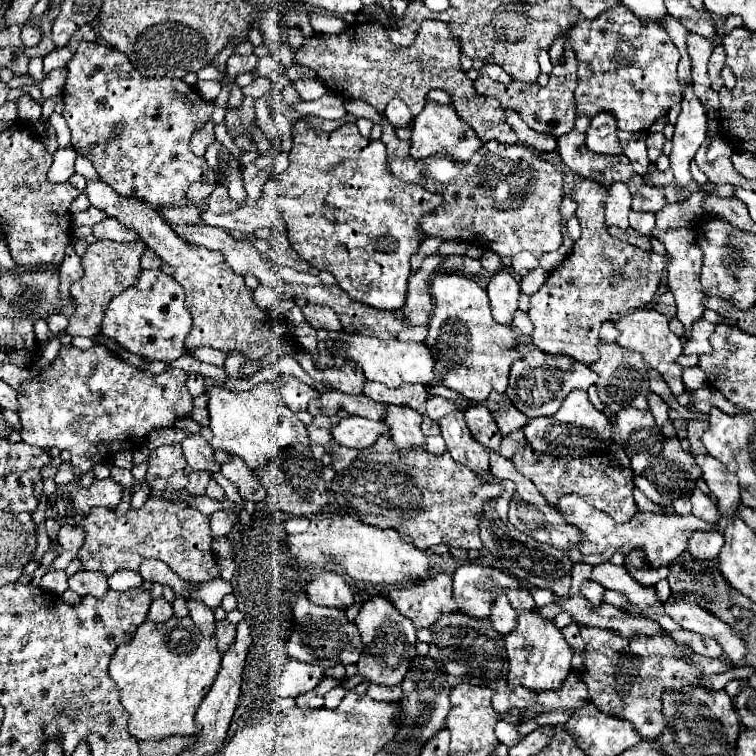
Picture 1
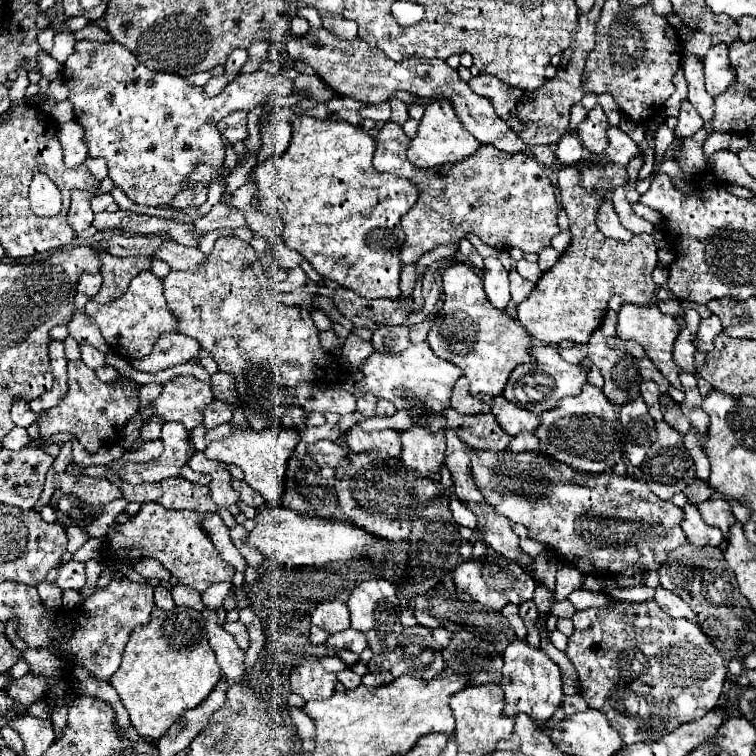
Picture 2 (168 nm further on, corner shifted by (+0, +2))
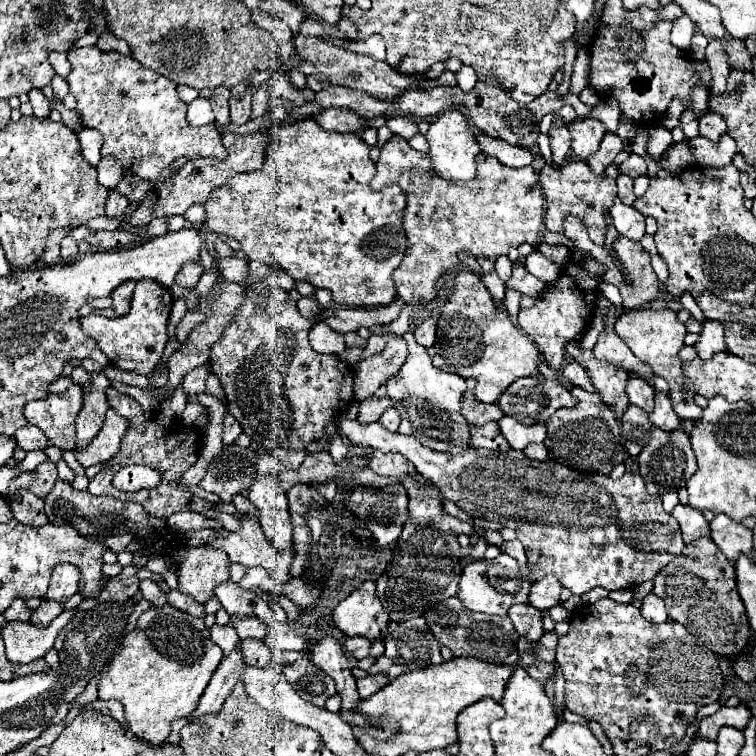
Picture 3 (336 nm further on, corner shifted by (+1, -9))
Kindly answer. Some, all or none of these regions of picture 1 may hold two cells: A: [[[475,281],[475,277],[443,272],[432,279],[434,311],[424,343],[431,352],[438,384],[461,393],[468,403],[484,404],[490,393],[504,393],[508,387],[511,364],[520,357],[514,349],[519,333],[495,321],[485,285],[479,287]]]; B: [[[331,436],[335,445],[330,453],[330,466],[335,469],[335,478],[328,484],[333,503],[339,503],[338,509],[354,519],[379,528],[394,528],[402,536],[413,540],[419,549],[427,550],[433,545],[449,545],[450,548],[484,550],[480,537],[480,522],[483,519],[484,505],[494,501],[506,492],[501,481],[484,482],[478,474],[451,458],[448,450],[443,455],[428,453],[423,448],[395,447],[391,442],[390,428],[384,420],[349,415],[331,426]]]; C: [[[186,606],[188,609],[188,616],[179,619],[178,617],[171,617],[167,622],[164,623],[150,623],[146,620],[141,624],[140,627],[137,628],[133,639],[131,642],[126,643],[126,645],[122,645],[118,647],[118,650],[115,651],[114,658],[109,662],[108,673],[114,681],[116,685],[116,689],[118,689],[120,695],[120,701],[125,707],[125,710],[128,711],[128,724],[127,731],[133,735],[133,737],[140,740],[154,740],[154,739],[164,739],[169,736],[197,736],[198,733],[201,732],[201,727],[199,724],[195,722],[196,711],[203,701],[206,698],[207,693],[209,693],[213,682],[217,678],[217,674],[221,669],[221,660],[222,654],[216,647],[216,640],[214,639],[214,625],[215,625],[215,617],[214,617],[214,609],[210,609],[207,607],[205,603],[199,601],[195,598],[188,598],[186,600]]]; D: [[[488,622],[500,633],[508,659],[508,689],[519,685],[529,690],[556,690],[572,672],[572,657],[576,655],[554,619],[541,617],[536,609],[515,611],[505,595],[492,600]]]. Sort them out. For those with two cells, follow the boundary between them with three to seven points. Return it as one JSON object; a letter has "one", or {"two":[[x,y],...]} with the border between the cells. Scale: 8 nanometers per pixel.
{"A":"one","B":{"two":[[388,437],[381,435],[372,445],[361,449],[341,445],[335,446]]},"C":{"two":[[189,616],[191,621],[204,634],[213,636]]},"D":{"two":[[518,612],[515,615],[515,625],[511,630],[500,634]]}}

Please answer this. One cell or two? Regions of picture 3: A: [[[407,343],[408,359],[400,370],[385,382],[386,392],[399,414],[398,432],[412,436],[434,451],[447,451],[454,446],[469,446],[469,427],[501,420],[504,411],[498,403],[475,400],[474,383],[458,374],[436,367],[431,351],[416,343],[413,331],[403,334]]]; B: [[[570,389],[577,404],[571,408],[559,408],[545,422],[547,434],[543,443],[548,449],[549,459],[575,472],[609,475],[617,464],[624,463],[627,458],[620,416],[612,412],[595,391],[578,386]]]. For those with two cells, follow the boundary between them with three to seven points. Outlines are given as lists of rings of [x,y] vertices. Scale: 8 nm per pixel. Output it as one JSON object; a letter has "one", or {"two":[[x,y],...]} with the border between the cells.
{"A":{"two":[[468,383],[466,390],[461,395],[459,412],[471,424]]},"B":"one"}

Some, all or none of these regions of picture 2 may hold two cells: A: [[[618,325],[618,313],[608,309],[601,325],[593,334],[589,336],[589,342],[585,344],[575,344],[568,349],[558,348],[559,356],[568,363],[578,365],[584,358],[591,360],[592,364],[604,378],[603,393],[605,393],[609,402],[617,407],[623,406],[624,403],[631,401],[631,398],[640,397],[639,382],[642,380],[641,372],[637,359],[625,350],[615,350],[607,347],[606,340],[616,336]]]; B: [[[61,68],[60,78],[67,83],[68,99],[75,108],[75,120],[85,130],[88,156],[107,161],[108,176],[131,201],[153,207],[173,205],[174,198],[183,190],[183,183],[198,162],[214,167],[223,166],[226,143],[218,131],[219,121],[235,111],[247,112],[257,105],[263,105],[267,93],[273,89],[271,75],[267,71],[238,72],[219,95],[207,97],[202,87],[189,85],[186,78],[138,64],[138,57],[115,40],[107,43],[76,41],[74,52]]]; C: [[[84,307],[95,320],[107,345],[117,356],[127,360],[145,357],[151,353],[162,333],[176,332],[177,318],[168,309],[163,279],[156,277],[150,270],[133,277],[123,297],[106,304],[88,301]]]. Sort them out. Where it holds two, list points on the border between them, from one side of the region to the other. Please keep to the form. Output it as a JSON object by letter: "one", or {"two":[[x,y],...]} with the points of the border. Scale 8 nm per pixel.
{"A":"one","B":"one","C":"one"}

